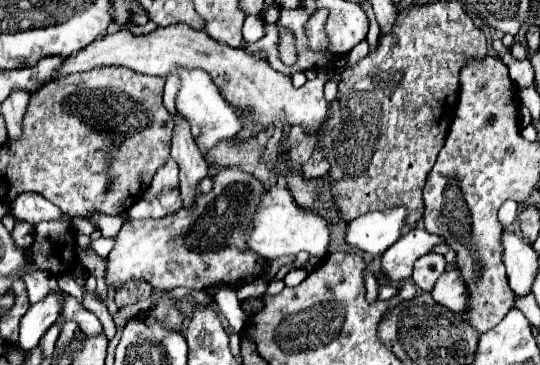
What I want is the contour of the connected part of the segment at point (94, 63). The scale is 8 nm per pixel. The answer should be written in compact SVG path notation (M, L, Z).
M168 25L158 27L152 33L146 35L132 35L130 31L120 31L114 35L104 35L102 39L96 39L96 43L90 43L76 55L70 55L62 61L58 69L58 77L70 75L70 73L82 73L90 71L94 67L106 67L106 65L120 65L128 67L138 73L146 75L158 75L166 77L176 71L178 65L192 67L192 69L204 69L212 75L214 83L220 87L220 93L230 103L238 105L240 109L252 109L256 121L264 125L266 129L274 127L274 121L282 121L284 125L302 125L306 131L314 133L320 123L326 117L328 103L324 99L324 83L328 81L328 71L320 69L314 81L306 81L304 87L296 89L292 87L290 77L274 71L266 61L254 59L246 51L236 51L224 43L220 43L208 37L206 31L192 31L188 25Z

